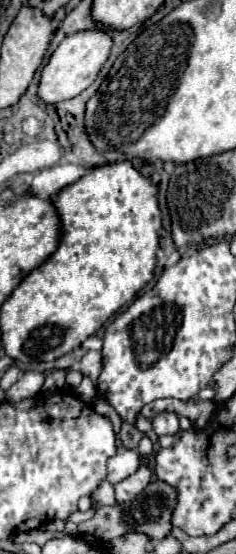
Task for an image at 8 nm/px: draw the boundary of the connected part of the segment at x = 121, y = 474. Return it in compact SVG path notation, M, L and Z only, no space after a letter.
M121 449L119 453L115 453L113 457L107 459L107 481L109 483L119 483L125 477L129 477L131 473L135 473L141 465L139 453L131 451L131 449Z

